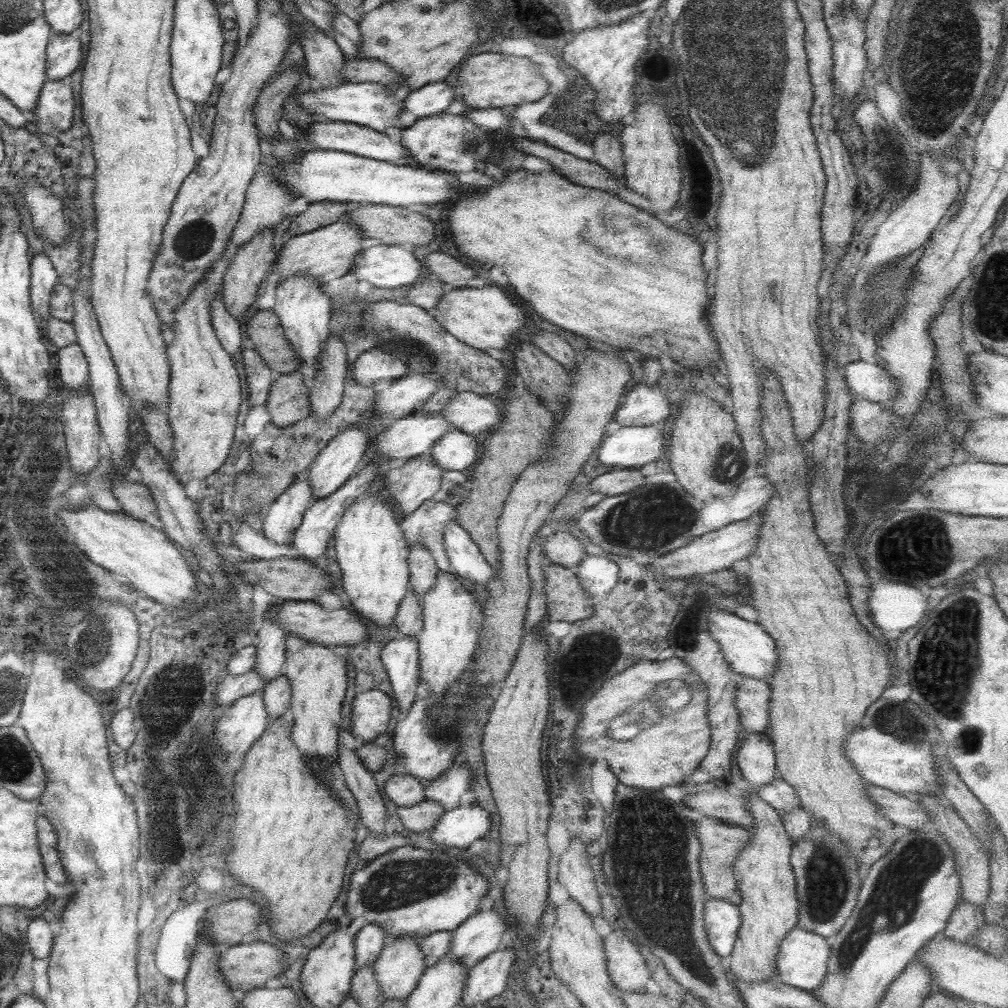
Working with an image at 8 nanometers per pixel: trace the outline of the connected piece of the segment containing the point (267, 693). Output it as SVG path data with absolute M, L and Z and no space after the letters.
M279 675L266 682L259 693L263 701L263 708L267 713L268 722L282 718L281 716L288 712L290 688L285 675Z

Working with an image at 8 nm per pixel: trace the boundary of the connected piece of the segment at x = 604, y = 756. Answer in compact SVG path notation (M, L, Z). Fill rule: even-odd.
M678 658L641 660L639 664L631 665L623 672L611 676L611 680L603 682L601 688L587 700L587 704L583 704L573 738L579 756L593 762L605 760L607 768L623 786L655 791L664 786L679 785L684 776L692 774L693 770L698 768L700 760L709 748L705 685Z

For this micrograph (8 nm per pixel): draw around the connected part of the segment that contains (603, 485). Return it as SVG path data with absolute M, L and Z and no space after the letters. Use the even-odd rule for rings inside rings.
M613 469L591 480L590 492L599 492L608 496L617 496L645 484L643 475L637 469Z

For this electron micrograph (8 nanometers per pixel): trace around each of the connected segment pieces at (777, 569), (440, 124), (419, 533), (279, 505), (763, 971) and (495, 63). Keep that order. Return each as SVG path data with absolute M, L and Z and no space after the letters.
M763 370L763 379L765 383L762 384L763 402L762 402L762 419L760 422L760 435L761 440L765 445L765 454L760 461L756 462L755 469L757 473L767 481L769 481L772 493L768 498L768 501L762 506L760 510L760 523L756 532L756 541L754 547L747 553L747 566L749 570L745 572L745 578L747 578L747 586L751 588L749 590L749 604L753 606L755 610L755 621L756 623L773 639L775 645L776 663L774 671L770 676L768 687L770 688L770 699L768 700L768 727L767 737L773 747L774 761L775 761L775 775L781 780L784 780L787 784L791 785L791 788L795 791L798 798L799 807L803 809L803 812L809 816L810 820L815 820L819 826L823 826L827 832L831 835L835 835L835 838L847 848L847 854L855 858L855 862L858 863L858 875L860 879L865 876L865 870L869 868L873 863L877 862L883 854L889 852L889 848L897 840L898 834L901 833L900 829L896 826L891 825L889 821L883 818L883 815L879 815L879 811L876 810L874 804L866 796L864 788L867 786L858 775L858 772L851 766L851 763L846 759L846 756L842 753L844 750L843 743L845 739L850 735L850 732L858 727L860 720L862 719L863 713L866 708L875 699L882 696L883 689L887 686L887 682L895 680L893 672L889 670L889 664L887 664L887 658L885 658L885 652L881 652L881 642L874 639L867 631L866 628L859 624L849 602L847 594L846 584L838 571L838 566L834 560L827 554L824 549L822 542L814 531L814 521L812 520L812 514L808 503L808 490L807 486L807 467L806 458L802 453L803 447L794 435L792 420L787 410L787 404L783 398L782 390L780 389L779 383L773 378L771 372Z
M466 113L462 115L441 115L421 118L400 131L398 139L402 147L409 153L410 158L423 169L439 172L470 171L475 163L487 160L493 152L493 142L487 138L489 134L481 132L472 123Z
M432 498L423 501L413 512L406 514L400 521L400 529L406 545L422 544L432 556L435 566L441 572L449 572L449 563L443 548L442 530L443 527L452 521L454 507L443 502L435 502Z
M301 475L265 510L261 521L262 535L275 544L289 545L303 513L312 502L309 481Z
M755 791L744 792L743 797L747 813L753 818L753 828L749 831L751 835L745 848L739 850L737 860L731 865L741 896L736 904L740 919L726 971L735 982L750 983L767 981L768 976L774 973L778 944L796 926L798 900L789 864L791 840L785 833L780 816Z
M482 52L471 55L458 66L456 97L468 110L476 108L503 108L524 102L535 102L549 93L549 83L544 79L535 63L526 58L508 54Z

